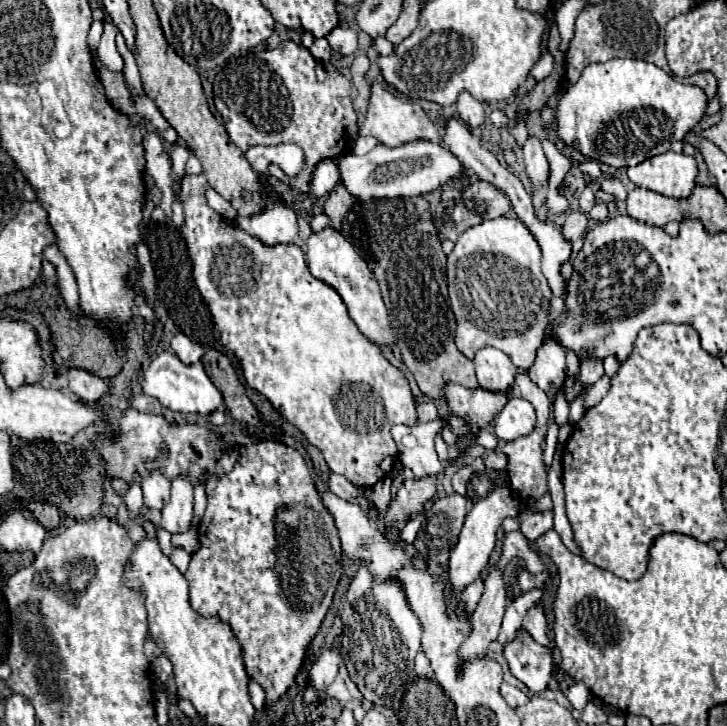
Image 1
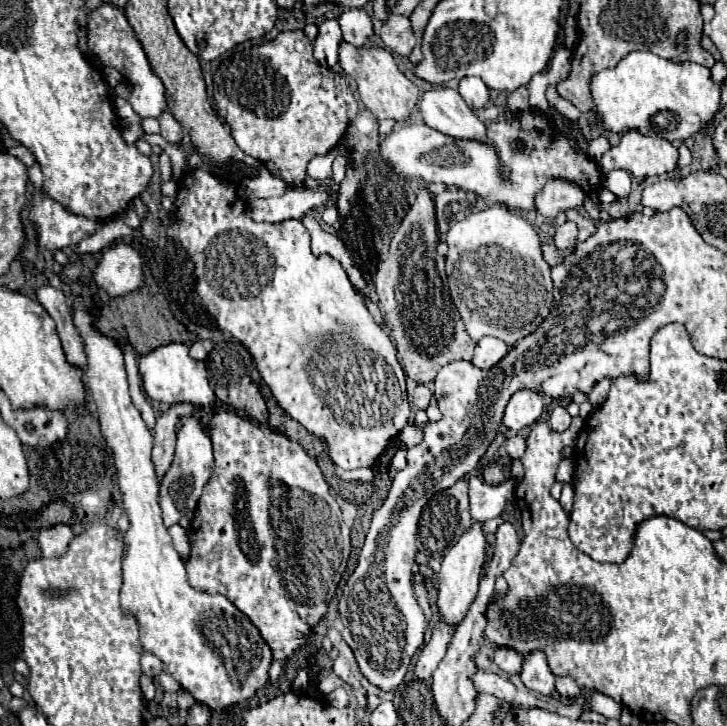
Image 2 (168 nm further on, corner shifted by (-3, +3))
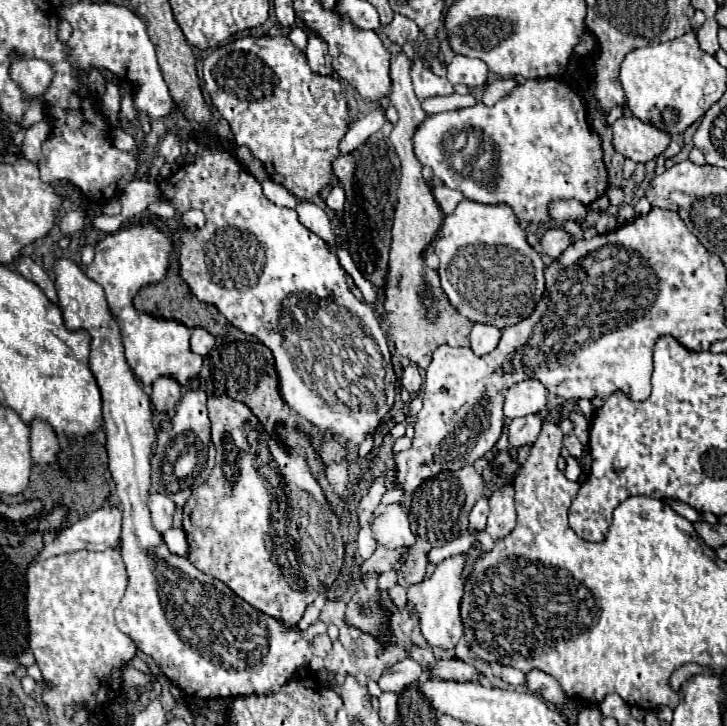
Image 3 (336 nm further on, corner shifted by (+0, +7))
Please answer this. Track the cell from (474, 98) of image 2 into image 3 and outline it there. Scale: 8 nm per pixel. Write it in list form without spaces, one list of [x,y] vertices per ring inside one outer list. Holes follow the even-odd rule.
[[[454,55],[454,59],[448,63],[448,81],[452,85],[464,83],[468,87],[482,87],[486,83],[488,67],[482,59],[466,57],[466,55]]]

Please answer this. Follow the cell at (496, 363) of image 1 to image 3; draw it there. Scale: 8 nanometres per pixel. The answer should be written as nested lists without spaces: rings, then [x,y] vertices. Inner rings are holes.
[[[474,323],[470,331],[470,347],[476,355],[490,353],[500,341],[500,329],[486,323]]]

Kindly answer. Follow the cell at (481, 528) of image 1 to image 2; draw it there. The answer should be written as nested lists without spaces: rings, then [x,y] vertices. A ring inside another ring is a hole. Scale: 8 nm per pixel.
[[[473,523],[471,529],[459,537],[459,541],[449,549],[441,563],[439,579],[437,579],[437,605],[441,611],[441,619],[453,625],[459,625],[473,603],[477,595],[477,585],[479,585],[479,575],[485,563],[485,549],[487,549],[487,537],[483,533],[483,523]]]

